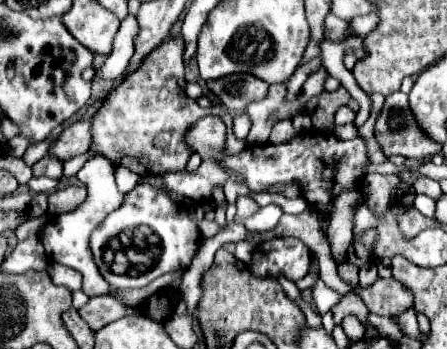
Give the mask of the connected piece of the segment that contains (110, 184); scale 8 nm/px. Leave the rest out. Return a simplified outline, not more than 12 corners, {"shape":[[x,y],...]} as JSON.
{"shape":[[95,156],[77,178],[87,200],[39,234],[49,260],[83,274],[83,292],[103,296],[89,234],[121,206],[115,166]]}

